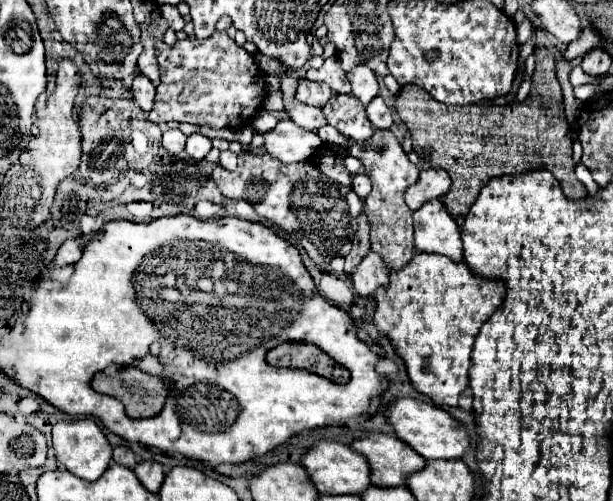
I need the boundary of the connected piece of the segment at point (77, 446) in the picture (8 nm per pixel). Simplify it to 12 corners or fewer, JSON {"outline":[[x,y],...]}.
{"outline":[[92,419],[58,421],[56,459],[76,477],[96,481],[112,445]]}

